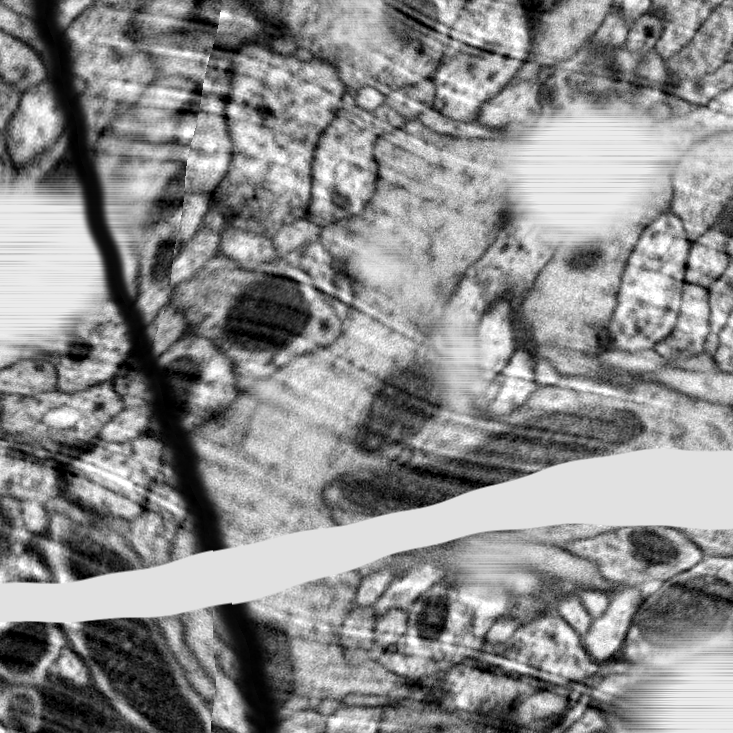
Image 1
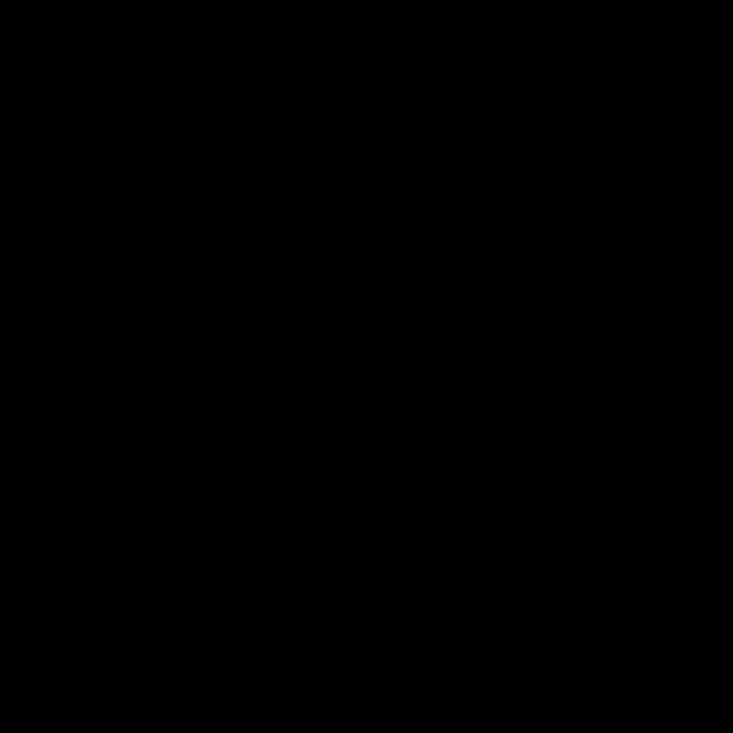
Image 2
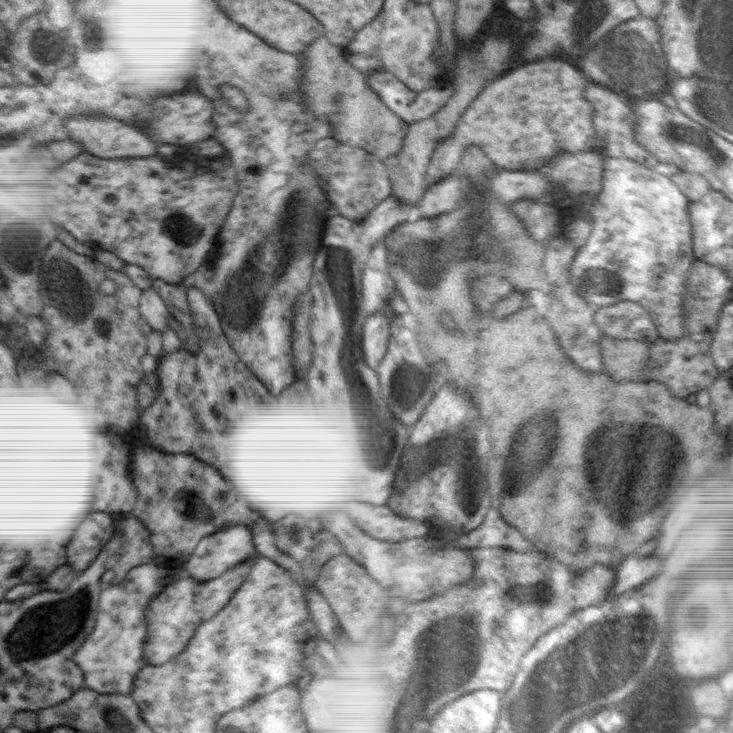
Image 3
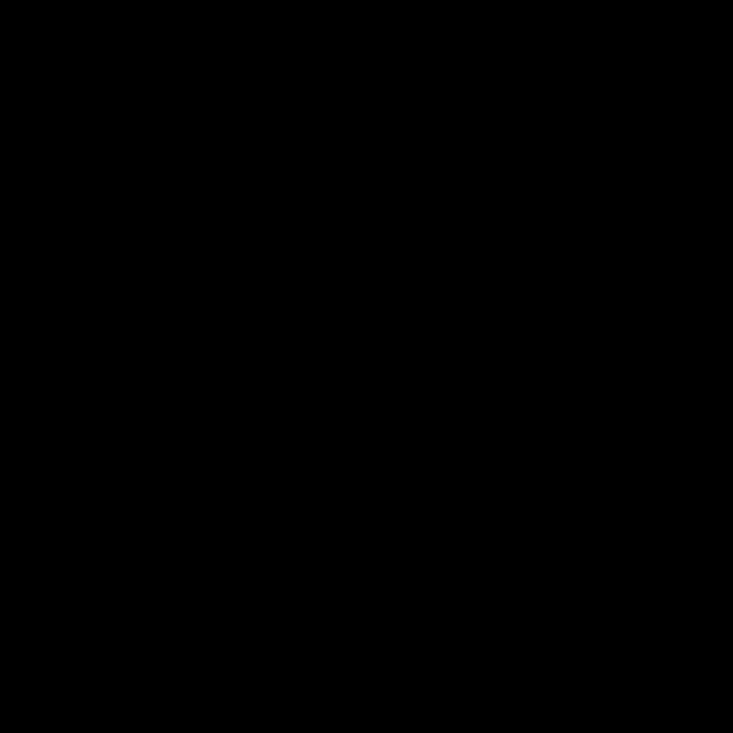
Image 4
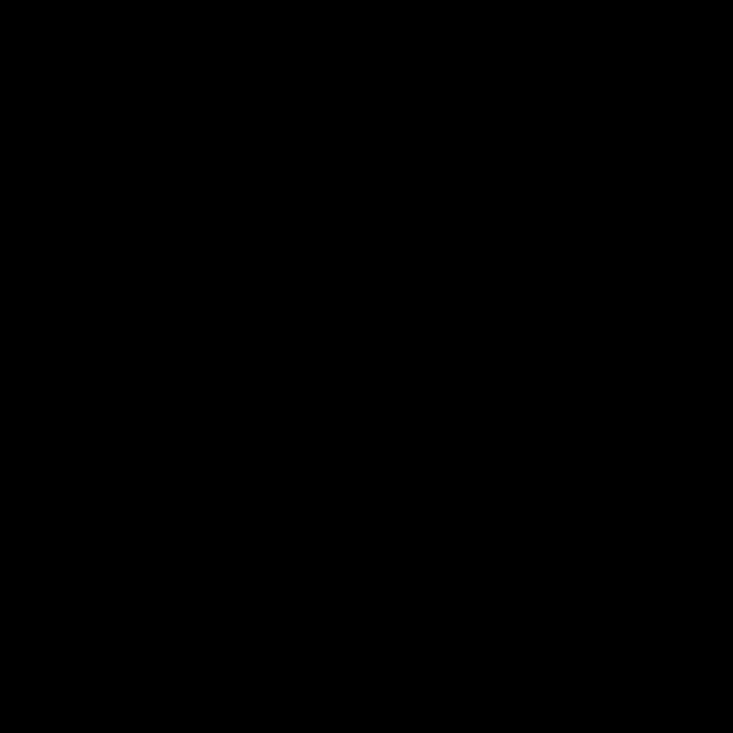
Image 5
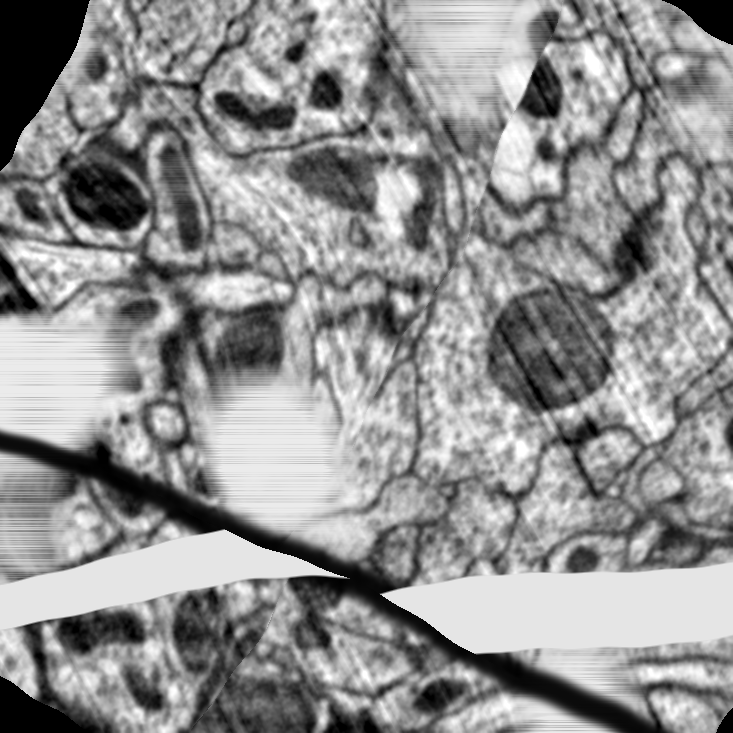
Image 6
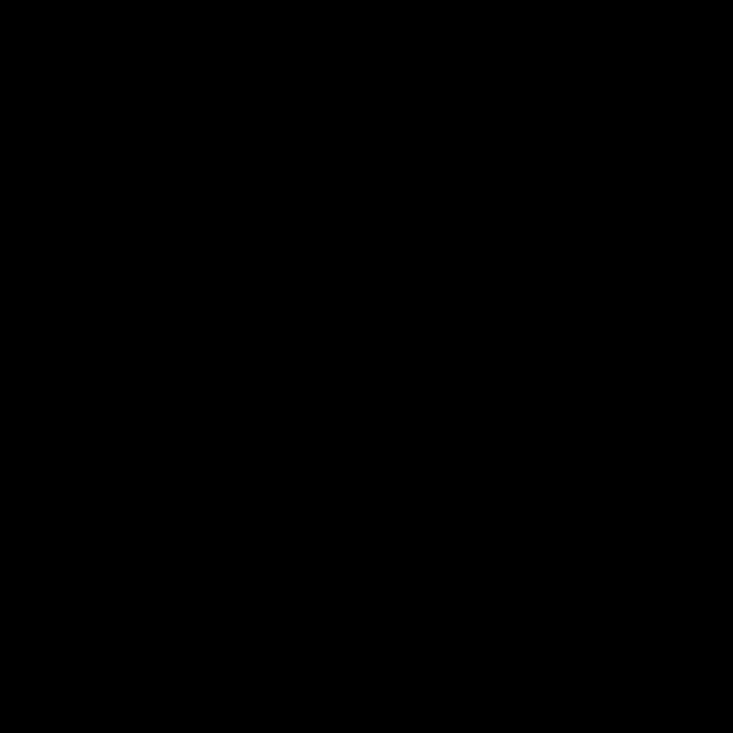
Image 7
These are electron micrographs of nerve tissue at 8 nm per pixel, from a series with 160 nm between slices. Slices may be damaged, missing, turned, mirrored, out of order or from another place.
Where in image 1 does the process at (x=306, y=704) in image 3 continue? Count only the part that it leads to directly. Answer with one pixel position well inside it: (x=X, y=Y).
(x=32, y=378)

